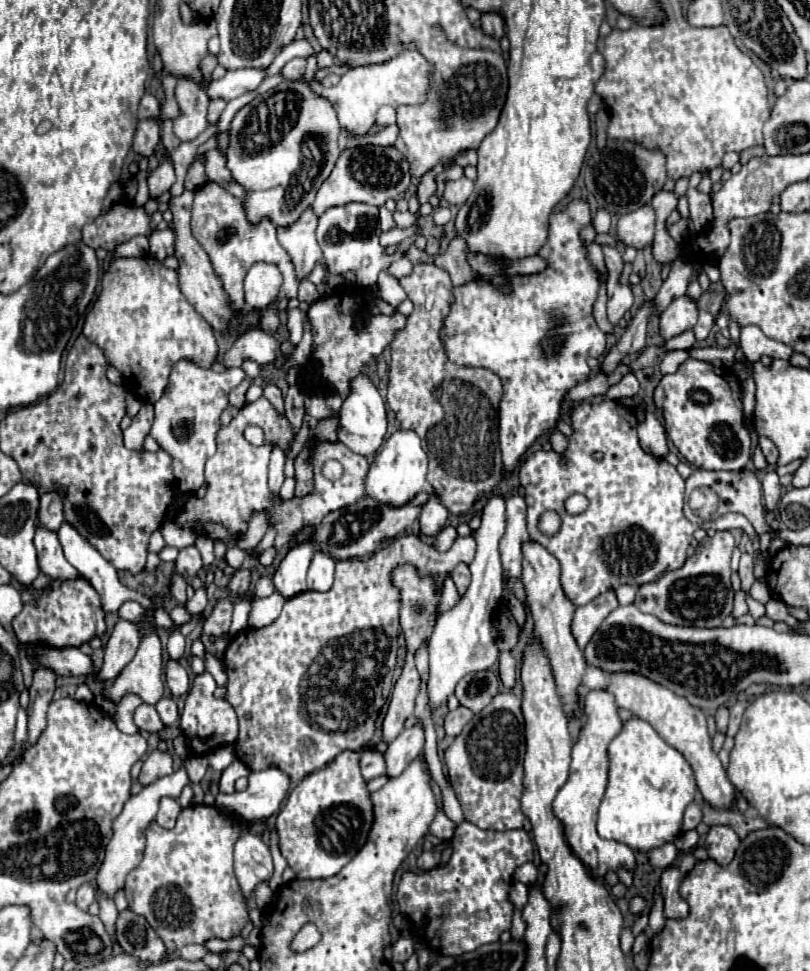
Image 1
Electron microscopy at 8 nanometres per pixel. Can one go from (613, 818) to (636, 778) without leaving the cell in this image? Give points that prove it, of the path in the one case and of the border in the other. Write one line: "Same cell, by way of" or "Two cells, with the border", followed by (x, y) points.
Same cell, by way of (620, 801)

